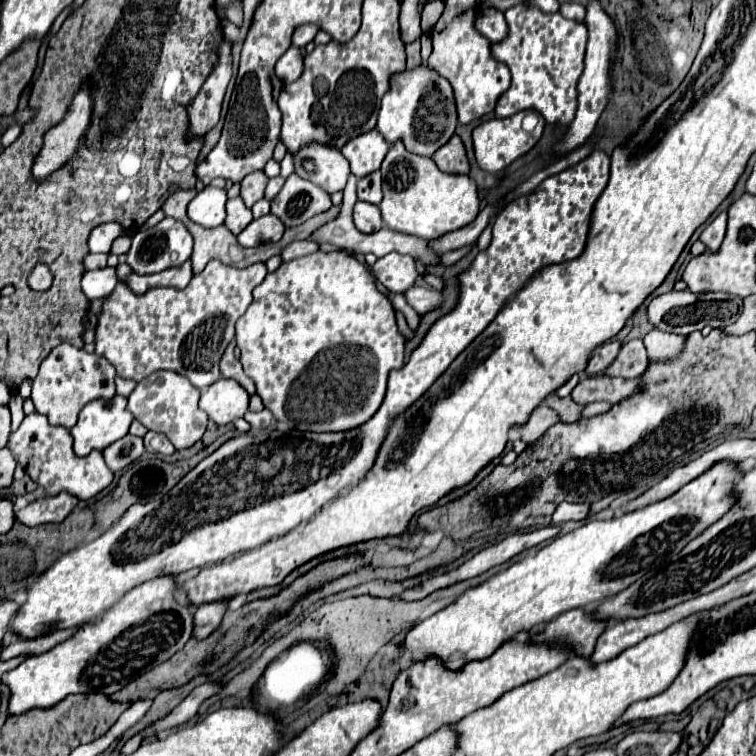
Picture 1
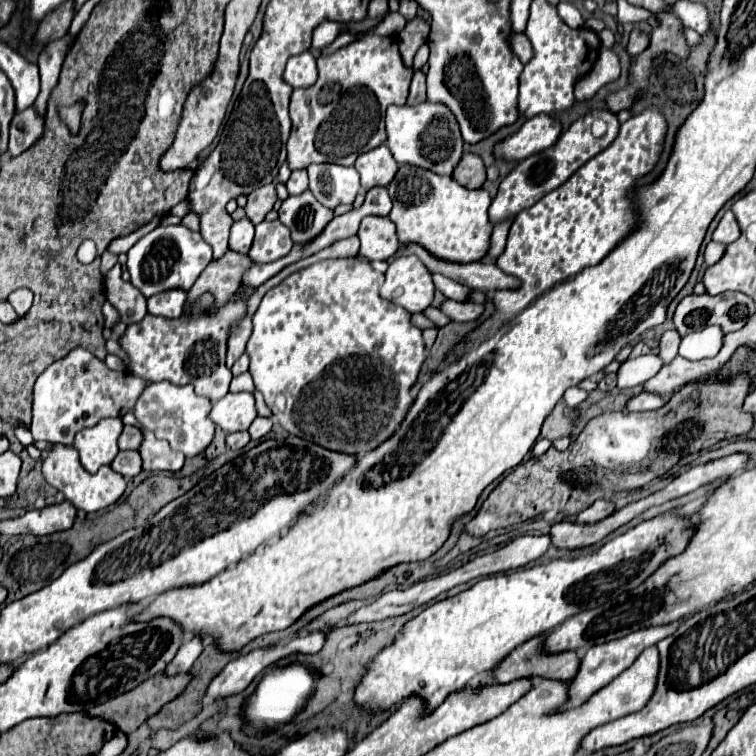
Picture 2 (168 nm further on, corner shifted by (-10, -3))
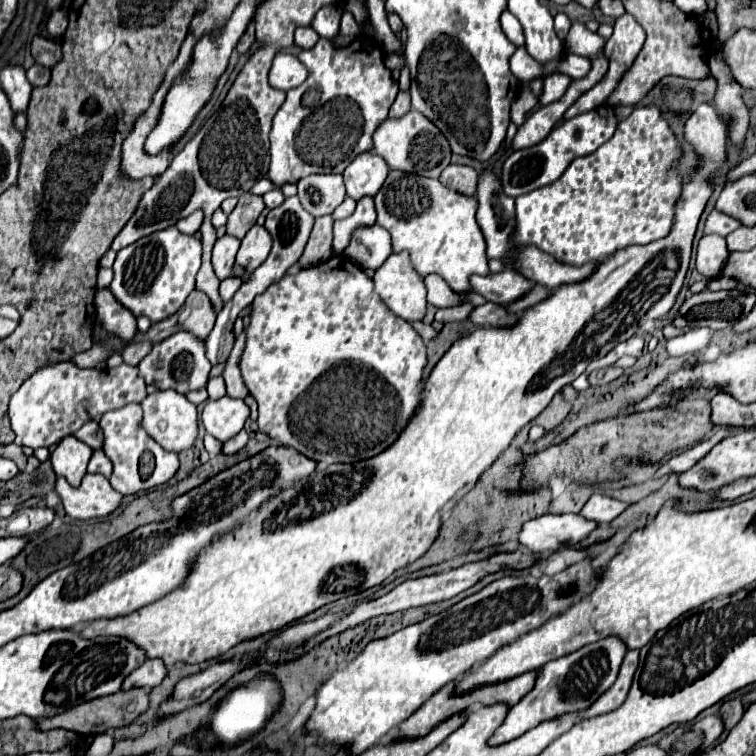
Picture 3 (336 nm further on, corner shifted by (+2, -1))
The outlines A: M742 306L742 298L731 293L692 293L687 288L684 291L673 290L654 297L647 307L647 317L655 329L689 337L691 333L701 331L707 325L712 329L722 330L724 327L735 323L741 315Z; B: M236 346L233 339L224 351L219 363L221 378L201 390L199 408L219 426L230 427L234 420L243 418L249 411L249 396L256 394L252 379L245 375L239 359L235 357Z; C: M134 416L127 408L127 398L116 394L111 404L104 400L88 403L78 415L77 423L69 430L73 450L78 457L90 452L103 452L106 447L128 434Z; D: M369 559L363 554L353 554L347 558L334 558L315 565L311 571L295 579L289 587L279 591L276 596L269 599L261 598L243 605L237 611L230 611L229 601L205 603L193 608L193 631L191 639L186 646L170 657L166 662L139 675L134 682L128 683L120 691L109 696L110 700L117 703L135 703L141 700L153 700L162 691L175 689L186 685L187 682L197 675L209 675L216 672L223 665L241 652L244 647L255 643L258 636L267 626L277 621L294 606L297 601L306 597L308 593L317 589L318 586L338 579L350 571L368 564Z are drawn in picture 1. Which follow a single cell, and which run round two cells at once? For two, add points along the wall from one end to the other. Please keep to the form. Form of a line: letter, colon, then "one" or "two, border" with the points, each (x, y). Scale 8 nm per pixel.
A: one
B: two, border (221, 378), (225, 377), (235, 380), (249, 395)
C: one
D: two, border (227, 609), (219, 625), (209, 634), (200, 639), (191, 638)

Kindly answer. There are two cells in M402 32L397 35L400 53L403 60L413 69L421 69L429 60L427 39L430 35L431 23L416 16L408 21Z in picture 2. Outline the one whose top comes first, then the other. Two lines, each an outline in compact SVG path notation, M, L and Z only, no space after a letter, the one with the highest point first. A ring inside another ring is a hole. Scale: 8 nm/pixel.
M416 16L408 21L402 32L397 35L399 42L400 53L403 53L403 60L407 65L413 65L413 58L416 51L422 44L427 43L430 35L431 23L428 23L424 18Z
M427 43L422 44L420 48L416 51L416 55L413 58L413 69L418 70L421 69L429 60L429 46Z

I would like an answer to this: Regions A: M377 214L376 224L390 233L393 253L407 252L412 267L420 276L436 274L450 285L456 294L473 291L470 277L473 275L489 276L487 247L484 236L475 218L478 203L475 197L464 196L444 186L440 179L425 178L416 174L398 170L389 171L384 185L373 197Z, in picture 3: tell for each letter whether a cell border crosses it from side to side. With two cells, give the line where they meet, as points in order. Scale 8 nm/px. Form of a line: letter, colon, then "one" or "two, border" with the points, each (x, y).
A: one

